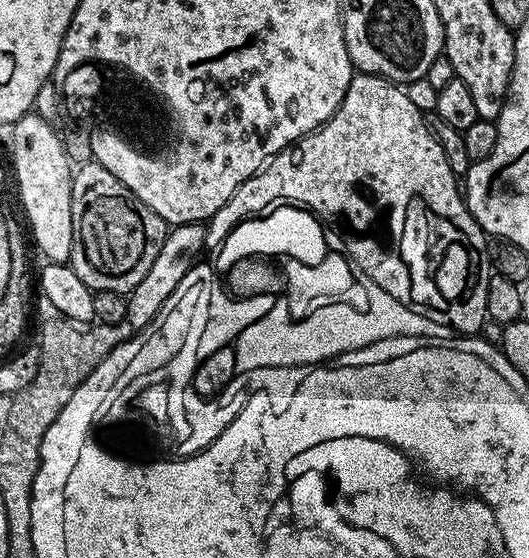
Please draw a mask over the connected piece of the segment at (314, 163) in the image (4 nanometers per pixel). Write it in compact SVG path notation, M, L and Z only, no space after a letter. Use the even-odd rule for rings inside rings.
M368 74L354 75L352 82L349 84L347 94L343 98L343 102L337 107L337 112L331 119L325 121L315 132L309 133L308 136L301 137L300 140L289 145L288 148L277 153L261 171L256 172L247 182L243 182L243 186L239 186L239 190L235 190L235 194L231 194L231 198L227 202L227 206L223 206L223 210L219 210L209 221L205 230L205 247L209 250L220 248L221 244L227 237L236 232L239 225L252 221L252 216L258 218L264 217L266 214L272 213L277 203L285 201L287 198L294 199L295 203L307 202L311 204L315 210L319 210L319 214L329 222L327 230L329 232L329 240L331 240L331 248L327 252L327 248L319 248L319 256L321 262L311 262L309 266L295 266L295 268L323 268L323 264L331 258L339 258L339 270L343 274L347 274L355 284L357 290L363 290L361 294L335 294L331 290L321 290L317 298L317 314L309 314L309 318L305 320L295 320L295 324L303 324L301 332L303 336L297 338L297 342L293 342L293 348L287 348L289 352L281 354L275 368L268 372L338 372L341 368L373 368L373 364L389 364L389 360L381 360L381 356L385 356L385 344L401 344L401 340L405 340L405 344L413 344L413 348L417 348L417 352L433 352L432 344L417 344L417 312L425 312L425 316L429 316L429 320L437 320L440 323L448 323L452 327L461 328L462 331L473 331L475 328L484 329L487 324L487 286L489 285L489 277L491 275L491 265L489 263L489 240L487 234L477 224L477 219L469 212L468 206L465 204L465 198L462 189L459 187L459 178L451 170L451 166L447 162L447 154L443 154L443 146L439 146L439 142L433 136L426 117L420 110L415 108L414 103L408 98L408 94L404 87L398 86L391 80L385 80L382 76L370 76ZM382 299L388 301L388 305L397 304L397 308L401 308L401 312L395 312L391 308L388 309L387 316L373 316L373 318L365 318L359 312L351 312L351 310L337 310L337 306L341 304L374 304L374 301Z

